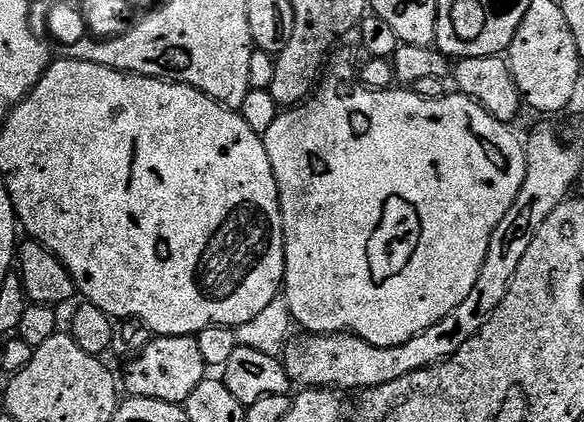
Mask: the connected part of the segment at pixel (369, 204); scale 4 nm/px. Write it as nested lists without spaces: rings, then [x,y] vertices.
[[[336,57],[328,62],[324,70],[319,91],[314,92],[303,107],[289,107],[278,112],[263,134],[267,159],[271,159],[271,171],[279,191],[285,236],[283,295],[294,322],[298,326],[302,325],[302,330],[311,333],[351,333],[375,347],[395,347],[407,343],[415,335],[451,315],[451,311],[455,311],[455,307],[459,307],[459,303],[471,295],[471,287],[479,283],[479,275],[487,259],[487,247],[491,247],[491,235],[495,235],[495,227],[503,223],[503,215],[511,211],[523,187],[525,146],[522,138],[517,138],[506,122],[492,117],[470,97],[446,95],[439,99],[423,99],[423,95],[405,87],[370,89],[359,80],[358,70],[352,60],[349,62],[345,57]]]

